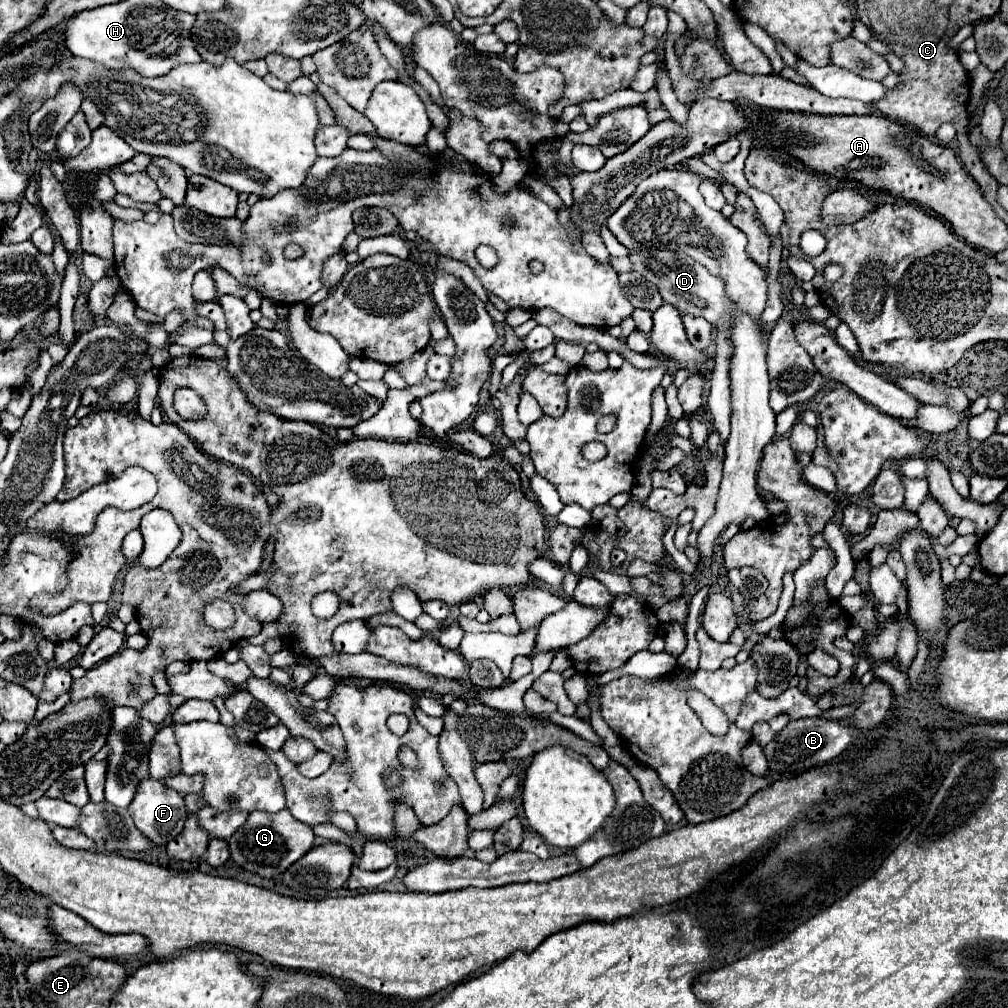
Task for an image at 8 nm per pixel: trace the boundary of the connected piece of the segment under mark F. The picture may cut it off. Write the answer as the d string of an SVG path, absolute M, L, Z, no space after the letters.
M148 779L142 783L142 787L138 787L136 799L130 803L128 811L132 813L136 827L156 845L166 845L176 835L180 835L184 829L184 823L188 819L188 811L186 811L182 795L174 789L162 787L162 783L156 779Z

